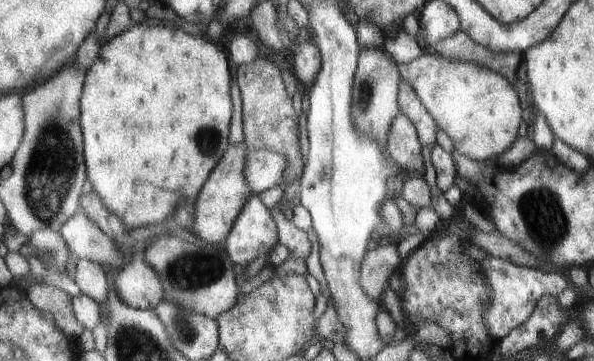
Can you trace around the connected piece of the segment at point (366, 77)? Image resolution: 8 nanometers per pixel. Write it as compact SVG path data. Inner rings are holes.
M370 47L361 49L359 67L354 87L354 121L362 129L364 135L370 135L384 147L388 147L390 127L393 127L394 119L401 114L399 104L399 89L402 83L401 68L392 58L387 57L388 52L382 47Z

